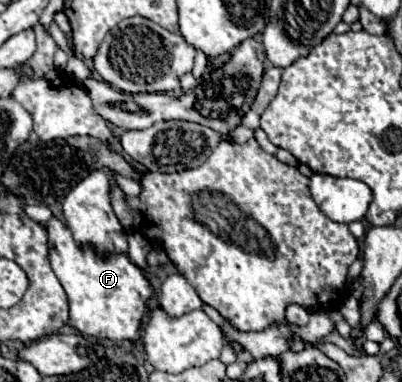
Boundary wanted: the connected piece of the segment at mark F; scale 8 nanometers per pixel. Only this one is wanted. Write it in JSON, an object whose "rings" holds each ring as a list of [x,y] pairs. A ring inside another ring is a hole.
{"rings":[[[56,217],[46,223],[46,229],[50,235],[50,263],[70,301],[70,325],[96,339],[138,341],[146,303],[154,293],[142,271],[132,265],[126,255],[102,259],[92,249],[80,249],[70,229]]]}

